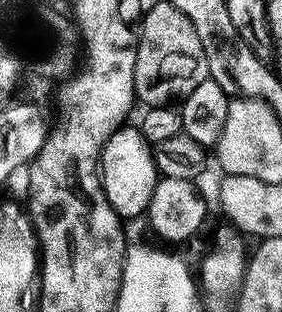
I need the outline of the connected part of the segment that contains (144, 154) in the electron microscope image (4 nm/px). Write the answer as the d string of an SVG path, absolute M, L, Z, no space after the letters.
M120 127L107 136L103 150L99 153L99 182L103 184L105 195L120 218L142 218L153 199L155 185L160 172L155 165L155 154L151 142L140 135L138 128Z

